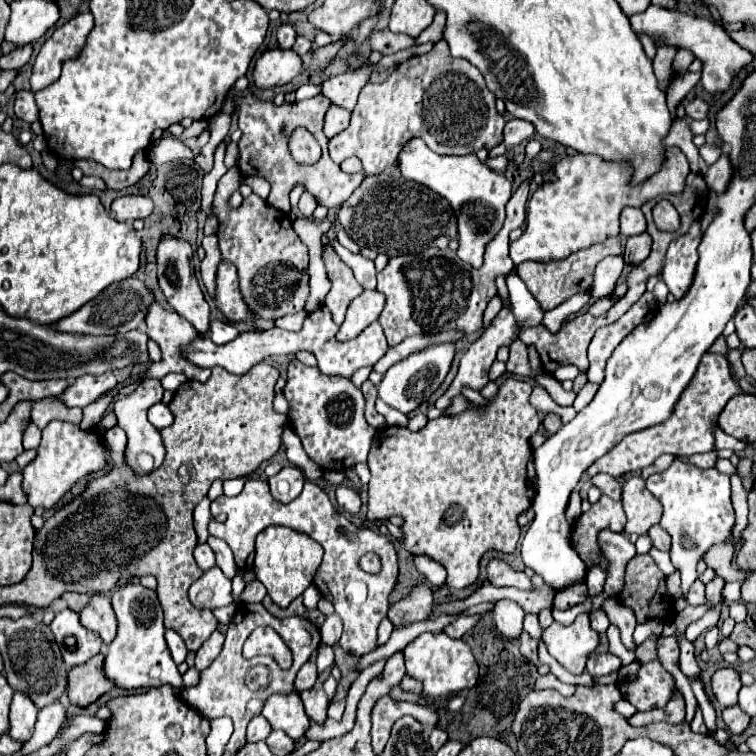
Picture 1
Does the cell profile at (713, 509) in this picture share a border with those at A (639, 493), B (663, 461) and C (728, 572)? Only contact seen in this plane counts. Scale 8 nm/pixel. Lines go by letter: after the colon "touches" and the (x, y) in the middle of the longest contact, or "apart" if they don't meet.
A: touches (655, 498)
B: touches (664, 470)
C: touches (715, 545)

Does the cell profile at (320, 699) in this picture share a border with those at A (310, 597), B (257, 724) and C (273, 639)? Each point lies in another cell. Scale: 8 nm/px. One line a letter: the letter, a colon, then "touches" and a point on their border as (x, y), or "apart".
A: apart
B: apart
C: apart

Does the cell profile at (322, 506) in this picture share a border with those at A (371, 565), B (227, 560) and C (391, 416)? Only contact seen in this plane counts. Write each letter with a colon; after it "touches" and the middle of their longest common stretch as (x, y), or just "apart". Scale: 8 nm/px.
A: touches (367, 571)
B: touches (230, 549)
C: apart

